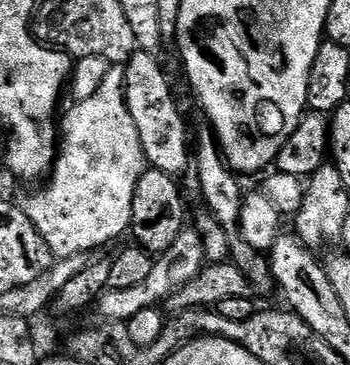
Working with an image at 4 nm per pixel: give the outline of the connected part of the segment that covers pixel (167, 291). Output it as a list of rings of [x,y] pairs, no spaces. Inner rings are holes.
[[[197,227],[183,228],[176,242],[172,242],[172,246],[168,246],[168,250],[155,259],[148,282],[144,282],[142,286],[131,286],[129,290],[110,288],[98,297],[96,309],[98,308],[99,314],[102,315],[99,317],[125,322],[136,314],[140,314],[140,310],[161,305],[177,288],[183,288],[185,284],[192,282],[192,278],[200,275],[206,263],[206,247],[202,244],[202,235]]]

